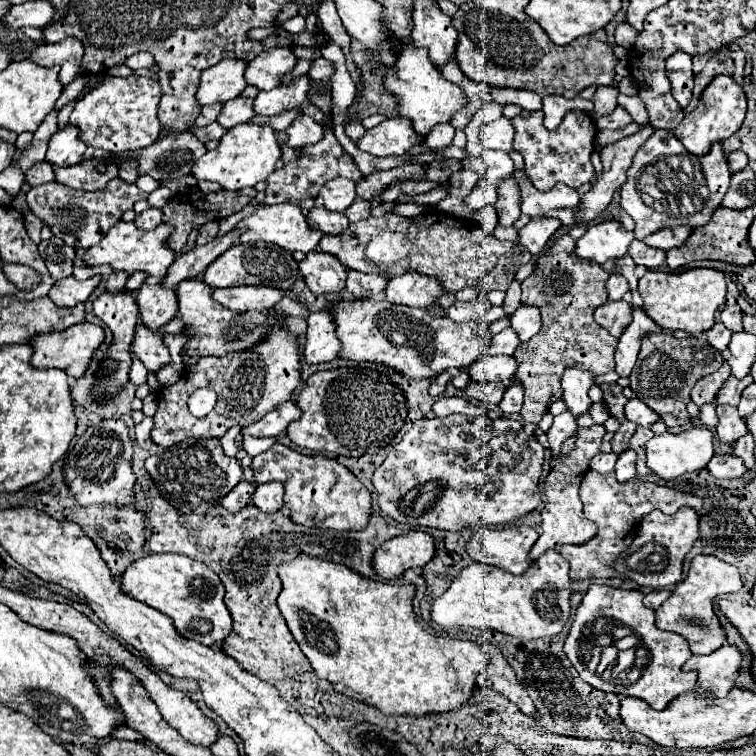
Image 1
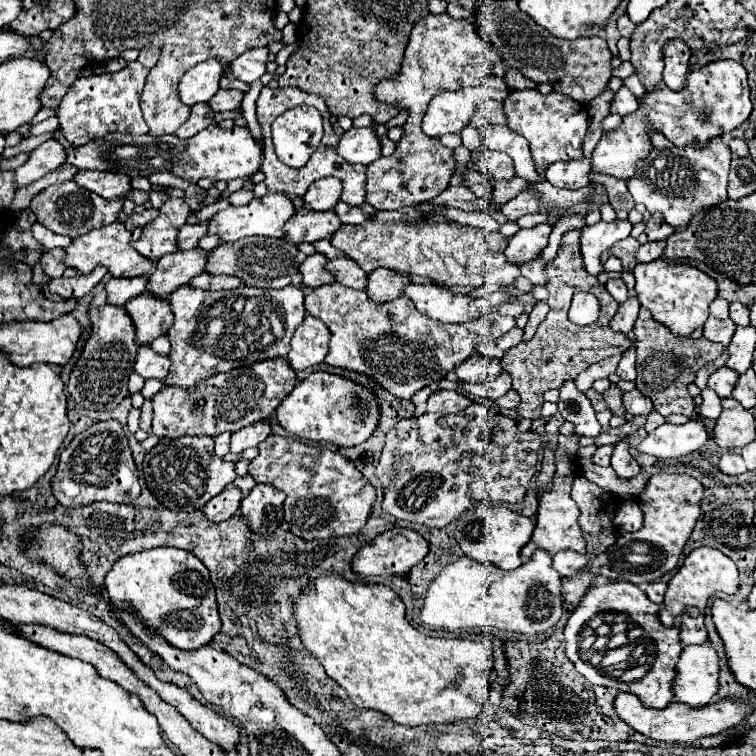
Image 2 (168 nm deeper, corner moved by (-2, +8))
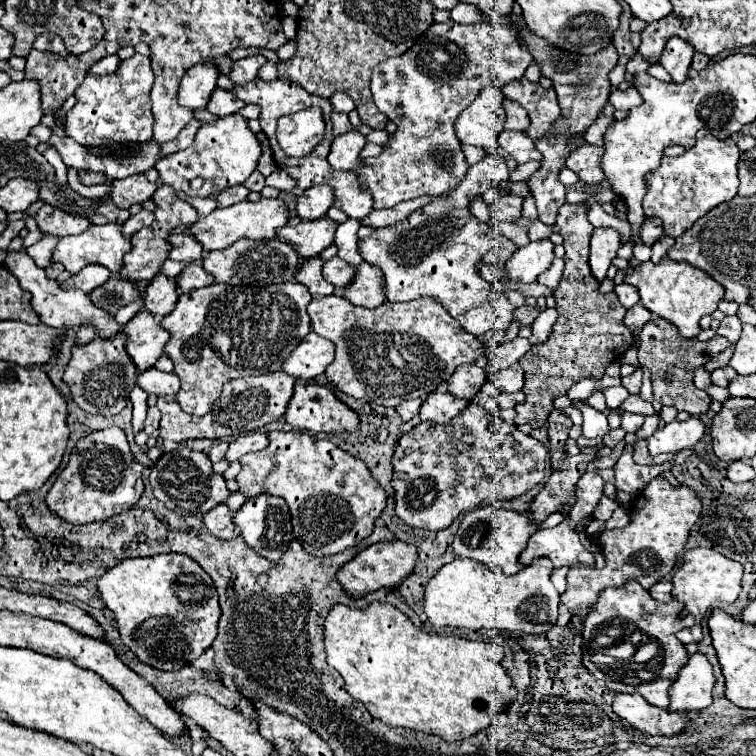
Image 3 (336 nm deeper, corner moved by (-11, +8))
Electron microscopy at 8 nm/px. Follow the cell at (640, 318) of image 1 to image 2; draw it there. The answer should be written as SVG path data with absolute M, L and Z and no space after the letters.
M628 349L628 351L622 355L620 363L618 363L616 375L618 375L620 379L624 379L624 381L634 381L634 379L636 379L636 367L634 367L634 361L636 361L634 349Z

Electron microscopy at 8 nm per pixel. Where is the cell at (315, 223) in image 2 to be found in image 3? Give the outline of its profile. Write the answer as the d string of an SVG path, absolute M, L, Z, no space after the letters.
M329 217L301 221L297 225L285 225L277 231L277 237L289 243L301 257L317 257L335 239L337 223Z

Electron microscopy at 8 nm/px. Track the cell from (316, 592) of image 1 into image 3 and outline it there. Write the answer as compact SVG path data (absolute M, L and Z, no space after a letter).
M375 601L365 609L353 609L341 603L333 605L323 623L323 643L327 663L341 673L349 695L359 699L373 717L391 727L433 733L445 741L467 739L485 729L493 715L507 709L517 695L513 681L507 677L507 671L501 665L501 647L485 641L429 635L415 627L403 611L389 603Z

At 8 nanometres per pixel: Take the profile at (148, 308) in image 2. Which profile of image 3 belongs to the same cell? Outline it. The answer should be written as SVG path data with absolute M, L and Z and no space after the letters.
M141 309L125 325L123 331L127 335L127 353L131 355L139 371L145 371L157 363L165 343L171 337L171 333L165 327L161 327L159 319L147 309Z

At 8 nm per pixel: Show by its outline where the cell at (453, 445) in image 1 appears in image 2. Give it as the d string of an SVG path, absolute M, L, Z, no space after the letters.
M470 403L458 415L438 417L434 413L424 413L420 417L402 419L388 431L384 451L376 467L376 475L384 487L382 509L402 521L426 527L446 527L466 509L482 501L518 503L524 499L528 485L538 471L536 463L540 443L542 441L536 433L520 431L516 421L510 417L490 415L482 403Z

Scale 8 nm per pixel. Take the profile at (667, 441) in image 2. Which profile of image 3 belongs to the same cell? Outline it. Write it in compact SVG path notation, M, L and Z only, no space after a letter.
M691 417L683 423L673 421L673 423L657 429L647 439L647 447L649 447L651 455L679 453L681 449L693 447L703 437L703 433L705 433L705 425L697 417Z

